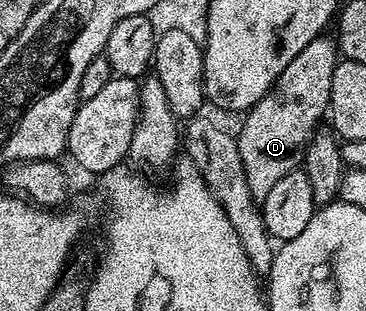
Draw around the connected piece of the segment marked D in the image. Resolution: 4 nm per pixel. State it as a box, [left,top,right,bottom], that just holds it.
[235,34,337,202]

